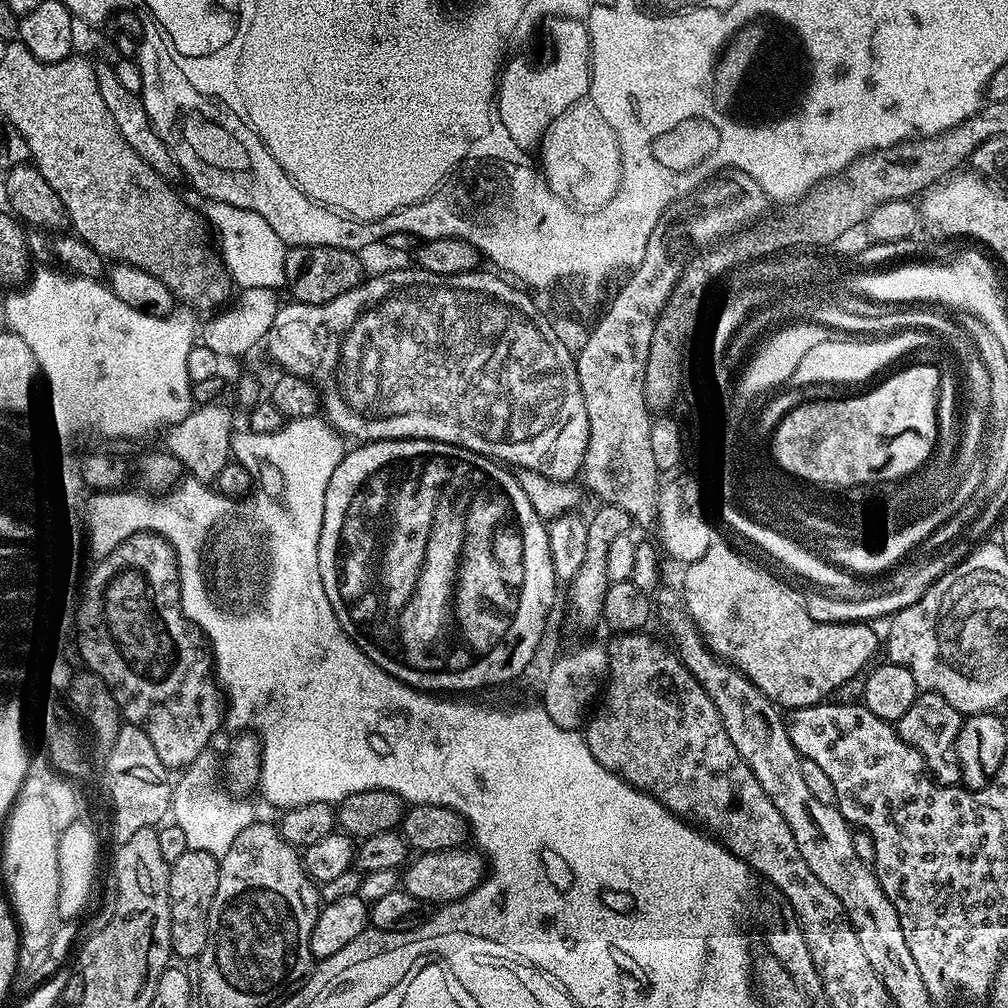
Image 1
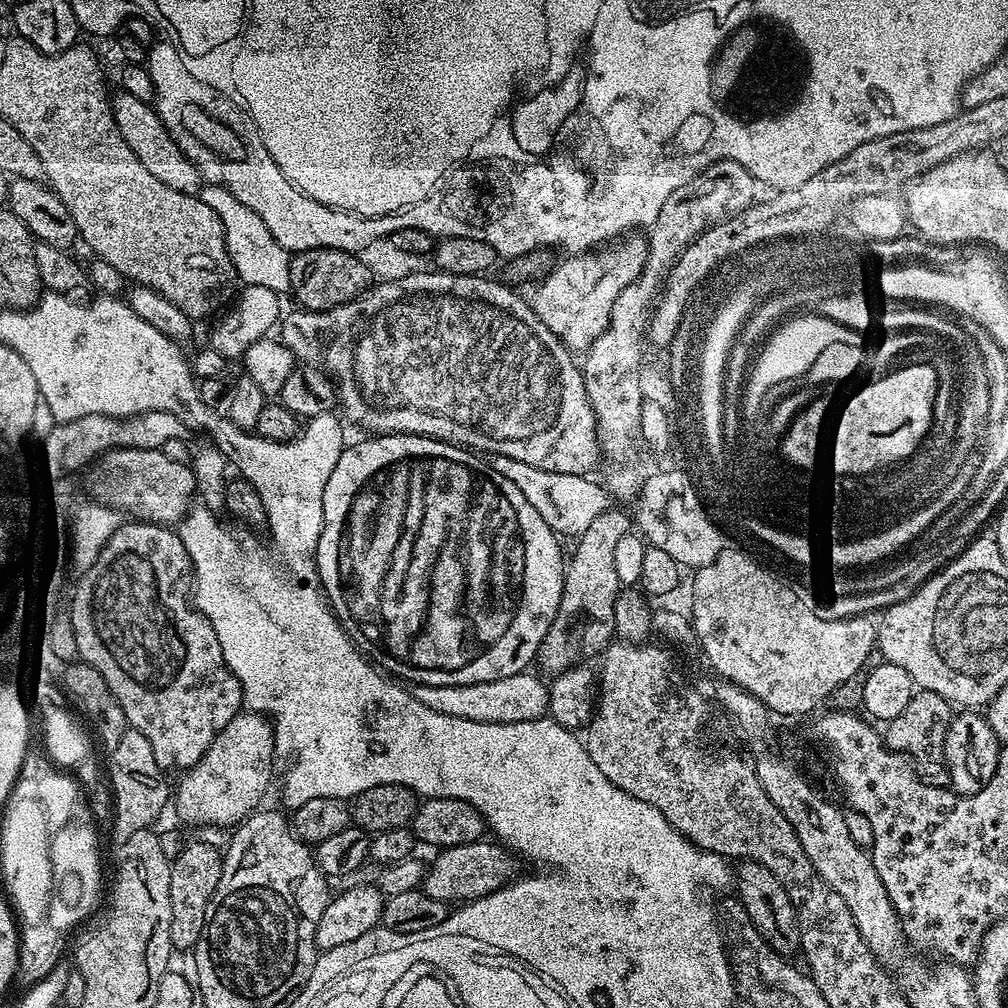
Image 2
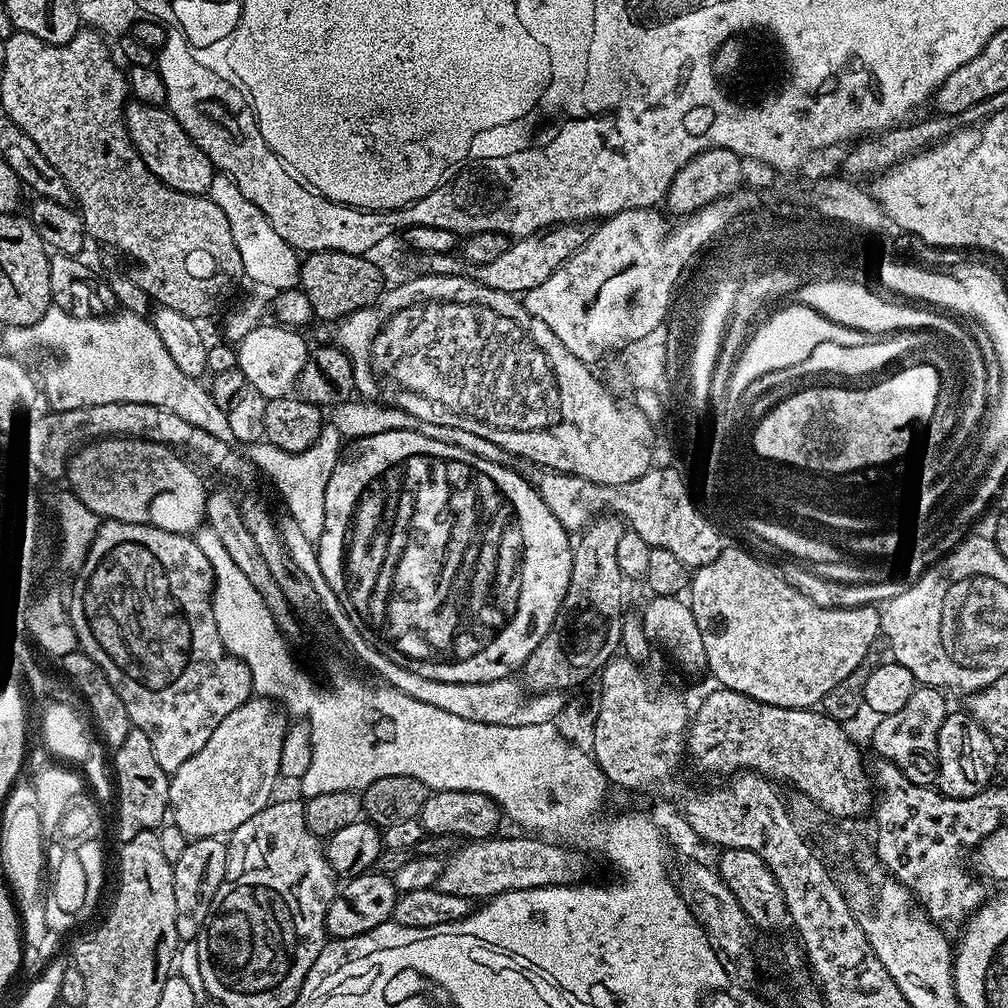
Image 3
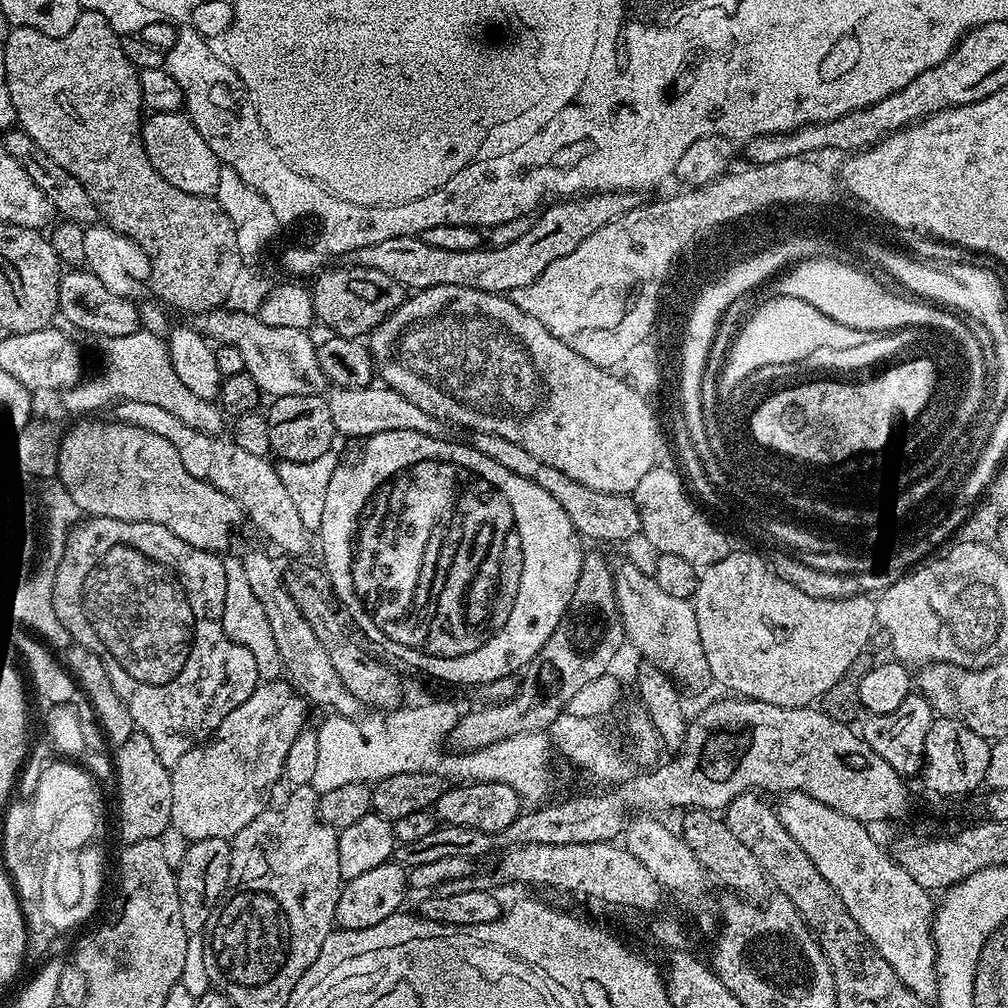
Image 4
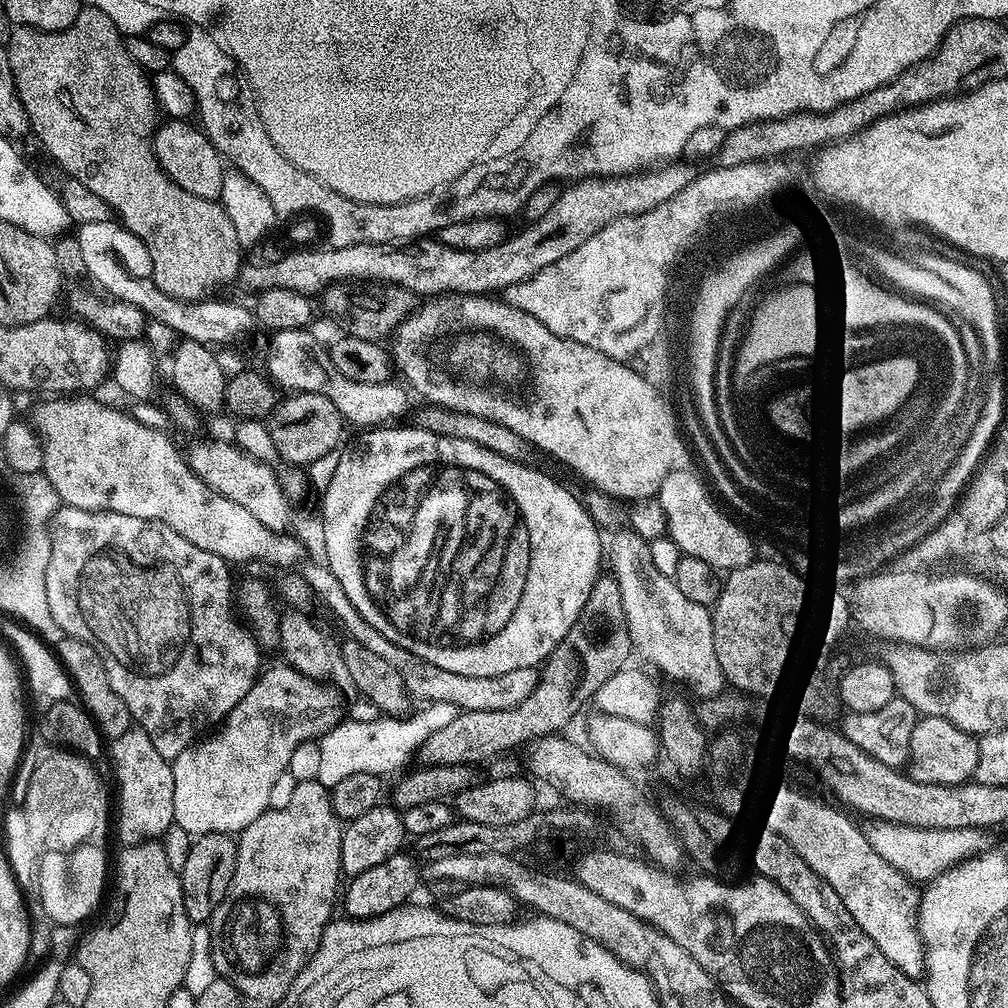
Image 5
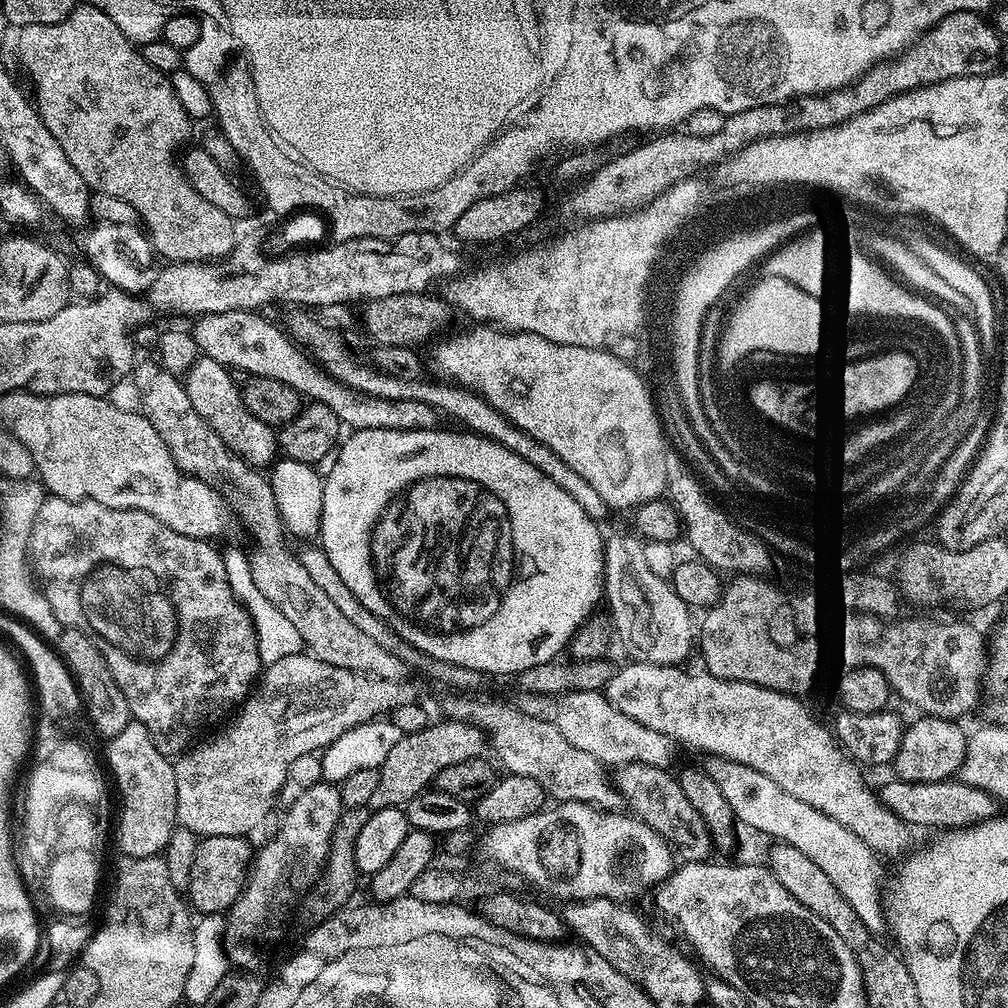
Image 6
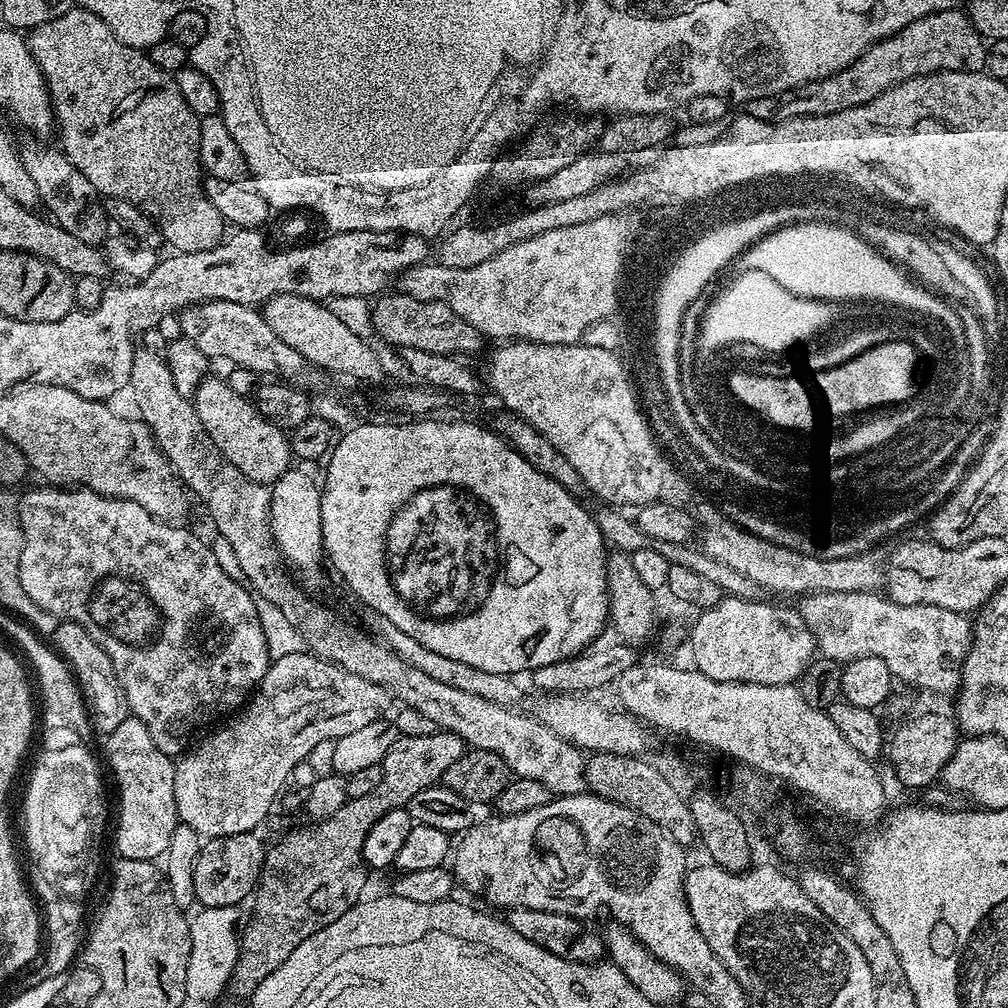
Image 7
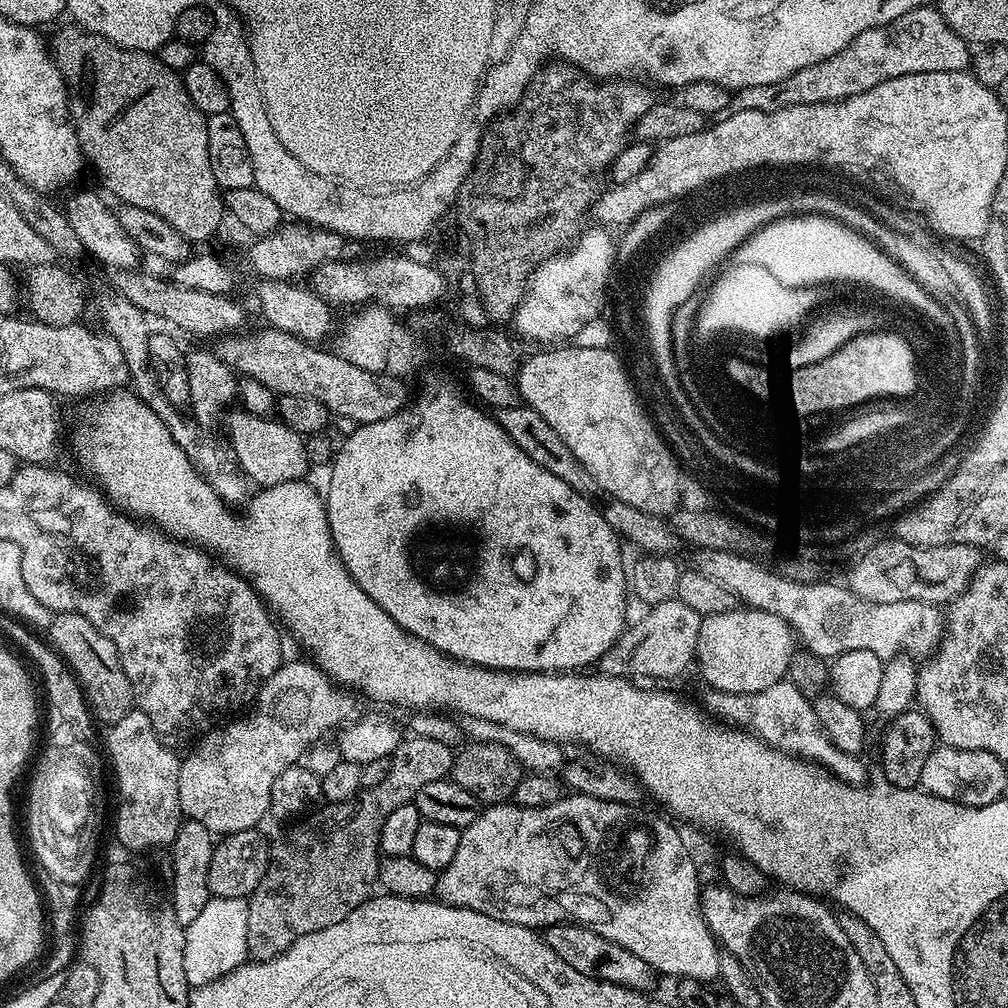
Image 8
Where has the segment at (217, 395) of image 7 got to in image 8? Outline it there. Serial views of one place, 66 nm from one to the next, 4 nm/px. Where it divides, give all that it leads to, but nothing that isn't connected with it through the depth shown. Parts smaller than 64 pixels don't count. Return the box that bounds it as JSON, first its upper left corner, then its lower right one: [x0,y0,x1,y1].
[228,410,310,488]

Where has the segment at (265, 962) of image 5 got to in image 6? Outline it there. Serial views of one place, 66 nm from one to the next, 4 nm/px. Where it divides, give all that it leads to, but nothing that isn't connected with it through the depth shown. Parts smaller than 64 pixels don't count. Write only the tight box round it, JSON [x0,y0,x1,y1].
[223,780,345,970]

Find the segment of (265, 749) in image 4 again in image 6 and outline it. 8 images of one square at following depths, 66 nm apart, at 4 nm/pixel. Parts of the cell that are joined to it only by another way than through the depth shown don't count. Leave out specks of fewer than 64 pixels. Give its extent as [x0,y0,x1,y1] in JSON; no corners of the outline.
[175,654,409,838]

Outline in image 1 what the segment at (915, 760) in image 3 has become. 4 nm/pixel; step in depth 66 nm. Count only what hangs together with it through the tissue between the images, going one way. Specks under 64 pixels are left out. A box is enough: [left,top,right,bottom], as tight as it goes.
[894,691,962,790]

